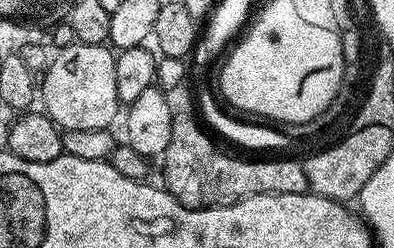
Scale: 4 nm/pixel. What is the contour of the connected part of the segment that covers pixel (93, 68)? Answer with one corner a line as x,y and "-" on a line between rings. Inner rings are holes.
74,41
69,47
59,48
43,72
44,83
42,79
38,87
39,98
44,98
43,114
64,131
111,128
116,114
122,111
114,78
115,64
113,48
103,43
86,45

